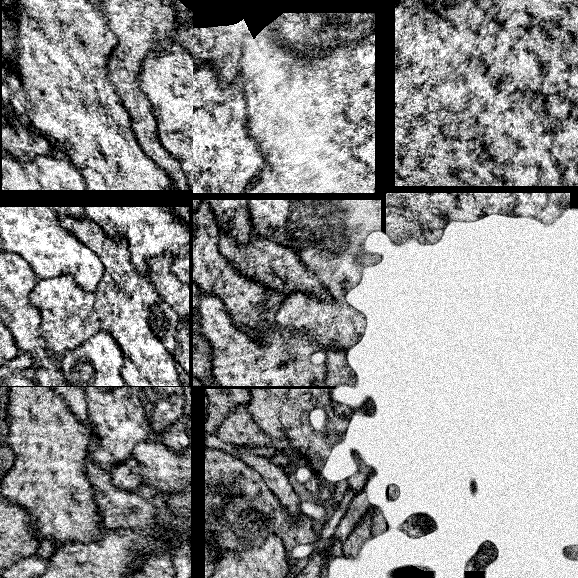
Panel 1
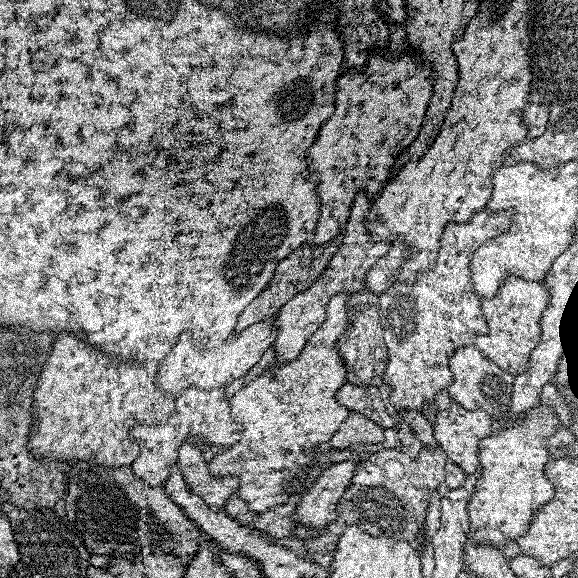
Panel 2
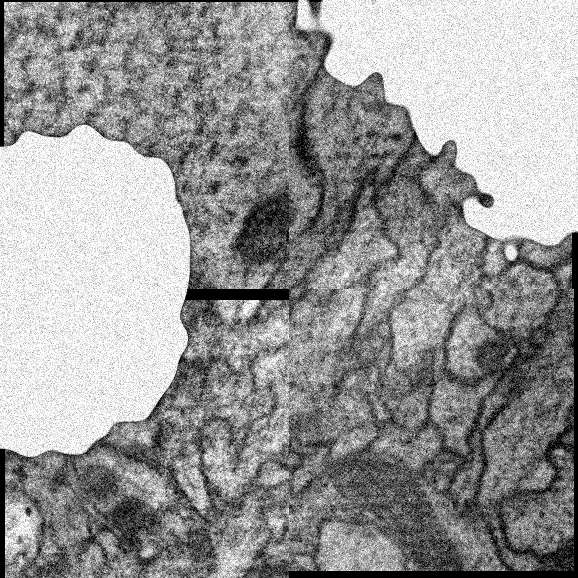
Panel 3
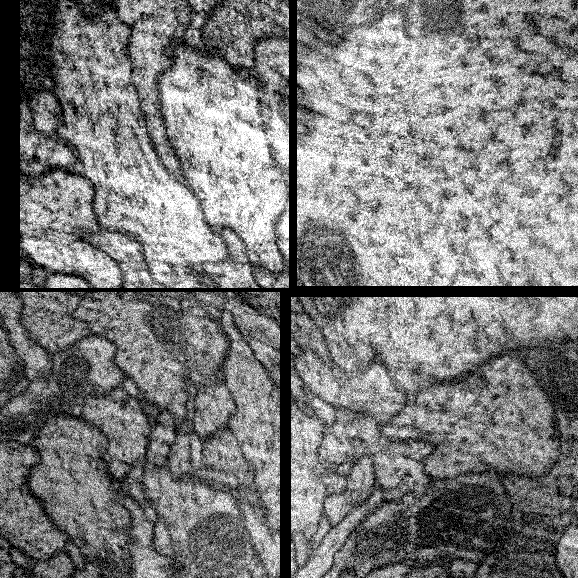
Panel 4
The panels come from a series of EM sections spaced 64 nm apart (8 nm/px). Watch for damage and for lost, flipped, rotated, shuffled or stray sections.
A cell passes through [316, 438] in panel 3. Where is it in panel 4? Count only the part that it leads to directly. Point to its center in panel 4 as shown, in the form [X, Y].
[225, 452]

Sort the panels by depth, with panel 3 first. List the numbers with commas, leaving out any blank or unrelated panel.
3, 1, 2, 4

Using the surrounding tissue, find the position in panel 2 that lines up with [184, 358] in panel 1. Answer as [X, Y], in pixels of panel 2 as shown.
[375, 346]

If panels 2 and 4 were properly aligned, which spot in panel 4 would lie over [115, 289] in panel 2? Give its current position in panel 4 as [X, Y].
[454, 281]

